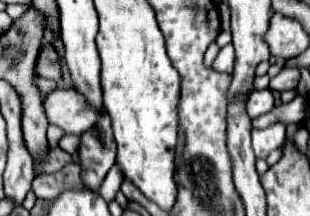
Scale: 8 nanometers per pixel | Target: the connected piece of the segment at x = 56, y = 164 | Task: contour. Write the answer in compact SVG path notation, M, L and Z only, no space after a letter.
M60 147L56 149L48 149L48 157L46 157L46 163L42 163L38 169L36 169L36 175L42 175L42 173L56 173L60 171L64 165L72 163L74 157L66 151L62 151Z

